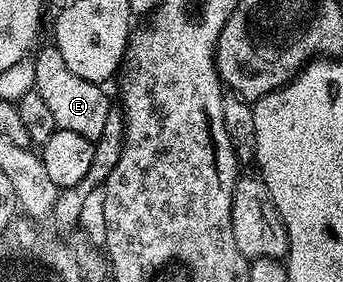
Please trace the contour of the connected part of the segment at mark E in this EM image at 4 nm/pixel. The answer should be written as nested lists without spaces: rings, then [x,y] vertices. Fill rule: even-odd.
[[[54,46],[41,48],[33,56],[35,61],[35,91],[39,92],[41,98],[49,105],[49,111],[53,113],[53,122],[56,128],[73,130],[73,134],[81,134],[81,138],[92,142],[101,138],[101,129],[105,126],[105,118],[109,118],[109,110],[113,106],[112,101],[107,101],[106,94],[102,92],[104,89],[100,85],[81,78],[81,74],[73,74],[73,70],[69,70],[69,65],[65,63],[65,58],[61,58],[61,50],[57,50]]]

